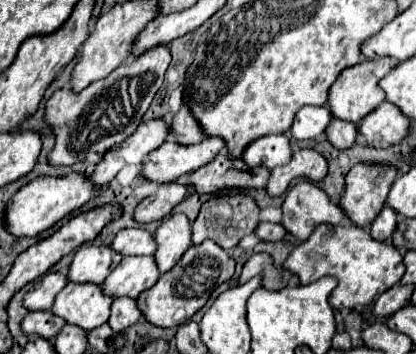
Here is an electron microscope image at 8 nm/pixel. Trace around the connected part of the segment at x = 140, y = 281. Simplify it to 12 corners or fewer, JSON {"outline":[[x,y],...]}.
{"outline":[[123,257],[101,285],[137,299],[159,279],[153,257]]}

